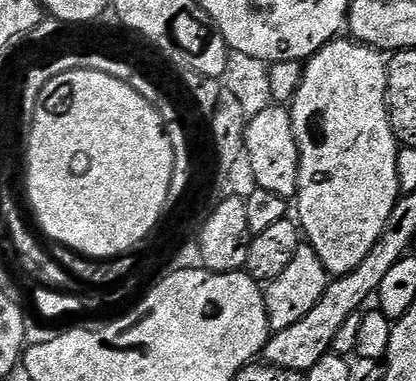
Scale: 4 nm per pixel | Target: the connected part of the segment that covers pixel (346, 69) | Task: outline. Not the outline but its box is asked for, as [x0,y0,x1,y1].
[288,37,400,277]

